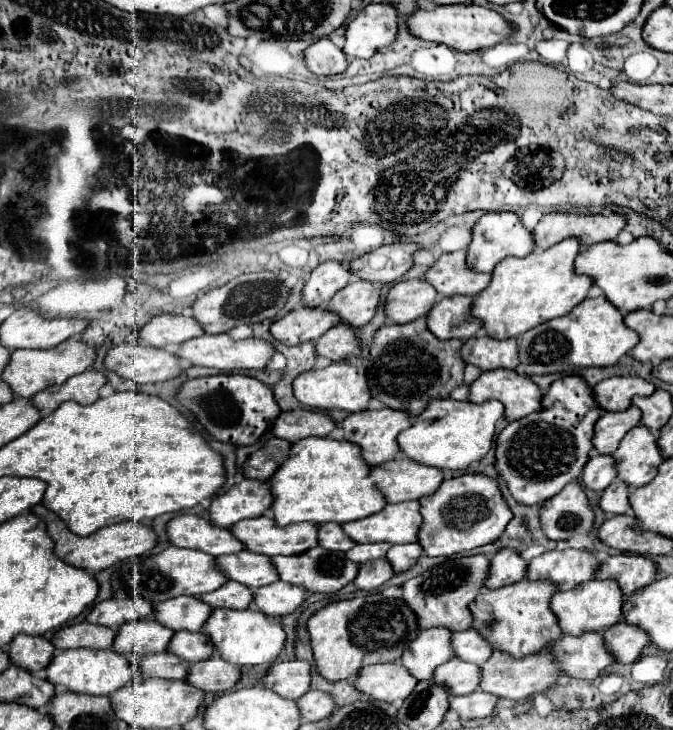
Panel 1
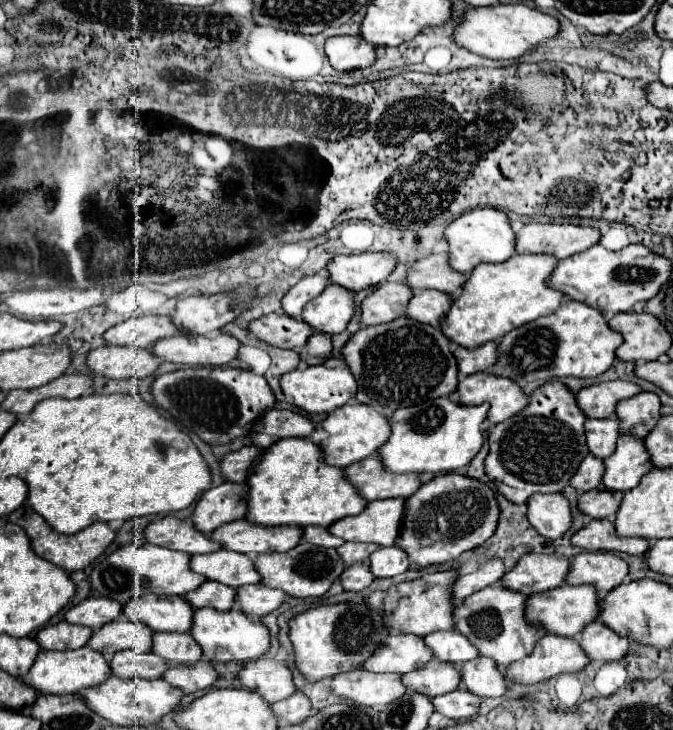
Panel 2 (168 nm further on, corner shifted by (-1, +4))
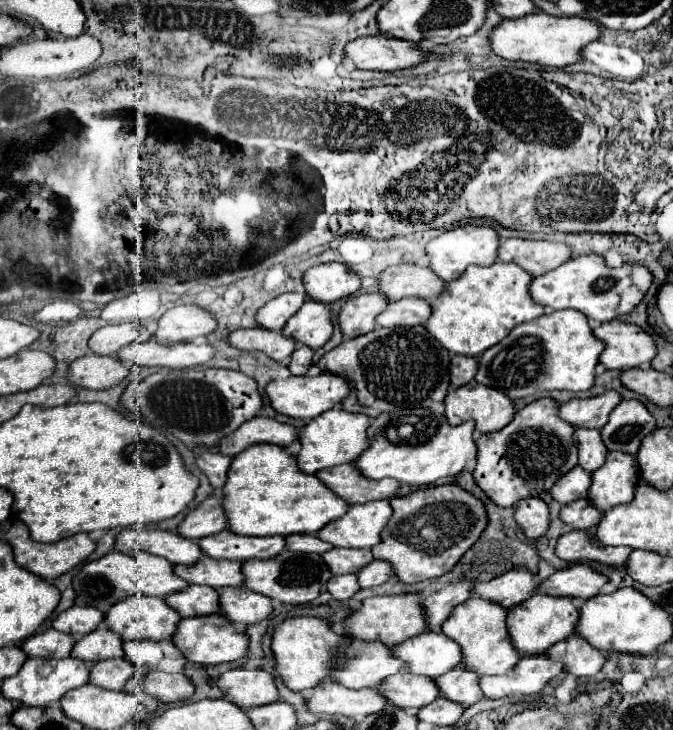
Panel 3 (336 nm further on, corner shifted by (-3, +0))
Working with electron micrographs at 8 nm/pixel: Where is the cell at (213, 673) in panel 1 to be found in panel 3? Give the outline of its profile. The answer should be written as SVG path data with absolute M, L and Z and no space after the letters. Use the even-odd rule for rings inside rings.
M148 672L146 676L134 676L126 690L144 692L158 698L164 704L182 702L194 696L196 688L184 674L168 674L168 672Z

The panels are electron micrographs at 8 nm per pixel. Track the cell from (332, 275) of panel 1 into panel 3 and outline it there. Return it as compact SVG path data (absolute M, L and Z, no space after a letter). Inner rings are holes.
M304 292L280 294L278 298L270 300L266 306L260 308L260 312L256 314L258 326L268 328L268 330L282 330L286 326L288 318L292 314L296 314L296 310L300 310L304 300L306 300Z

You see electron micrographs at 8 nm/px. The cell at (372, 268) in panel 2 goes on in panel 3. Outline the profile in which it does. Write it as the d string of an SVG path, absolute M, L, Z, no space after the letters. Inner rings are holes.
M326 262L320 266L312 266L304 274L304 288L308 298L326 304L356 294L360 286L362 286L360 276L346 268L346 264L342 262Z

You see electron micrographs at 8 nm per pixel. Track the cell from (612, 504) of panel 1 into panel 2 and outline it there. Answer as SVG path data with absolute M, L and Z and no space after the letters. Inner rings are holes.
M594 488L584 492L578 498L578 510L590 518L614 518L618 510L618 502L622 502L622 494L612 494L604 488Z

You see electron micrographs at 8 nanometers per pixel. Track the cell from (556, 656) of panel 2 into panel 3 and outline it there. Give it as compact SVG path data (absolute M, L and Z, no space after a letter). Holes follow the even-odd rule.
M536 654L522 658L518 666L508 674L482 676L480 688L488 698L530 696L538 694L560 672L564 672L564 666L560 666L560 662L552 662L546 654Z

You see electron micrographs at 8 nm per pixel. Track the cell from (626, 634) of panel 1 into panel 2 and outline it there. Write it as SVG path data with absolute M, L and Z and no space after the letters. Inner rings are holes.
M598 620L590 622L582 630L578 642L584 654L594 662L620 660L622 656L628 654L628 646L630 646L630 642L618 638L618 634L614 634L612 630L606 630L606 626L602 626Z

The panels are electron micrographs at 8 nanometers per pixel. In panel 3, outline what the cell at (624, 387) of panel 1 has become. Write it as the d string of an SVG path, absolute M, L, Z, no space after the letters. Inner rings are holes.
M606 390L594 398L574 398L560 404L560 416L578 428L602 428L608 422L608 414L622 402L622 396L614 390Z

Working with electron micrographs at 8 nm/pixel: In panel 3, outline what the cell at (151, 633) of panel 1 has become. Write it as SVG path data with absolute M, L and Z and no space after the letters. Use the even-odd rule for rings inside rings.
M100 626L94 632L90 632L88 636L80 638L74 644L70 656L80 658L84 662L100 662L106 658L120 658L122 644L124 644L124 640L120 638L120 634L112 634L112 630L108 630L106 626Z

